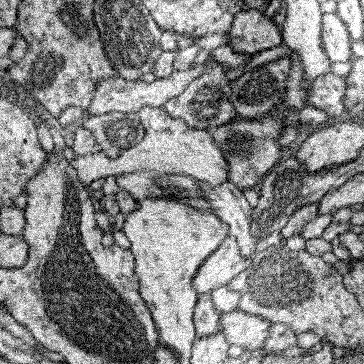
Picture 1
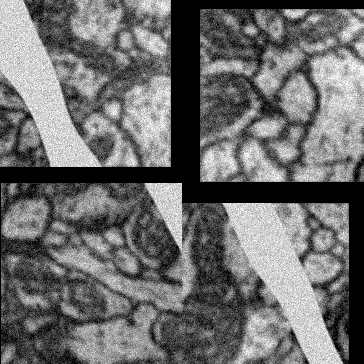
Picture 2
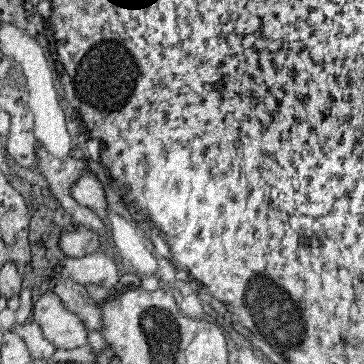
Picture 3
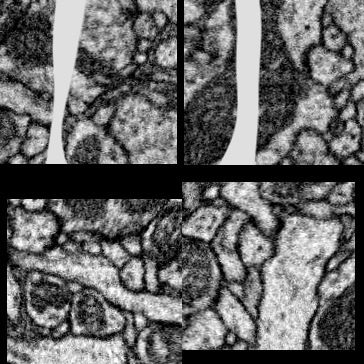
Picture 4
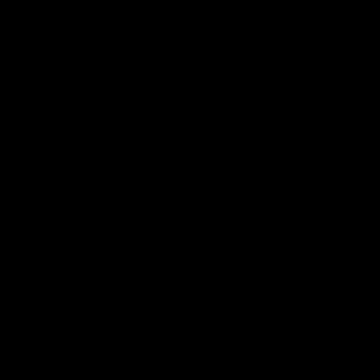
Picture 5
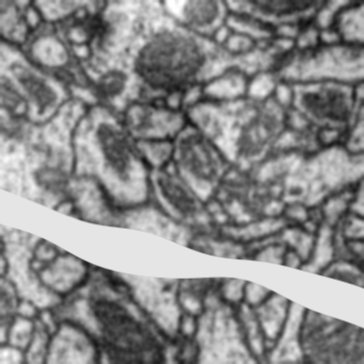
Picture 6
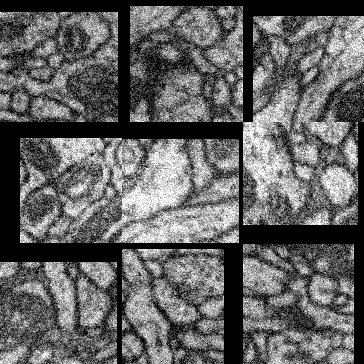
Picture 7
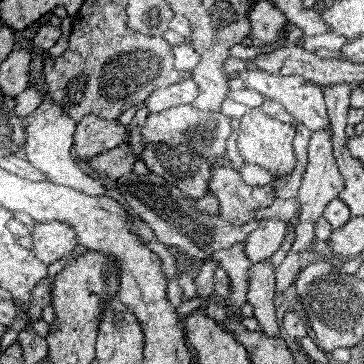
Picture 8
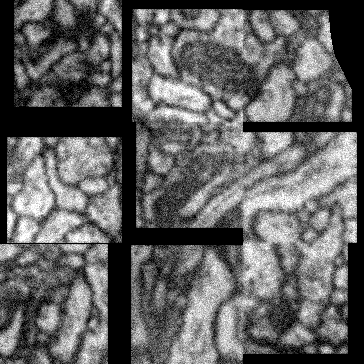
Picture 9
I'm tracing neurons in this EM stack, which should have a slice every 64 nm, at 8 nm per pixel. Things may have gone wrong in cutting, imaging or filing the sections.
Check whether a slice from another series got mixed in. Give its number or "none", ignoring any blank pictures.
3

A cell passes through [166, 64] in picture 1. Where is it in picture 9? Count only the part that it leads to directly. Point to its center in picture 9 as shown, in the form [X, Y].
[163, 90]

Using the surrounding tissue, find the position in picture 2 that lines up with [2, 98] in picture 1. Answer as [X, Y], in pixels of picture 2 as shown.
[146, 82]

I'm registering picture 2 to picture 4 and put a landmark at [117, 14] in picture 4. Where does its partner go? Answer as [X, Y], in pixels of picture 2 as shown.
[103, 4]

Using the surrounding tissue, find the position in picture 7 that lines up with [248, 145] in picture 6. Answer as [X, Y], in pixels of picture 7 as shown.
[39, 155]

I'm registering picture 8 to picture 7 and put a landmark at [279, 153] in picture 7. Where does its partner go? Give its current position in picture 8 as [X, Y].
[74, 38]

